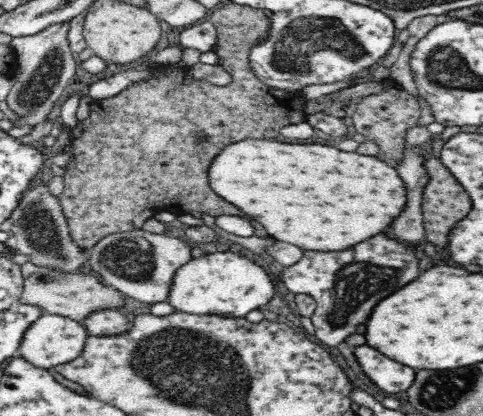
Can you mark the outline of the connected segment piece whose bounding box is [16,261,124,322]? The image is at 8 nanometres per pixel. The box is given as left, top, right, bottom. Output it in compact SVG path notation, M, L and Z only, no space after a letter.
M26 261L19 267L24 282L16 304L37 307L42 313L76 319L77 322L84 320L94 310L115 309L124 305L120 292L110 290L87 270L76 272L76 274L63 274L34 266L30 261Z

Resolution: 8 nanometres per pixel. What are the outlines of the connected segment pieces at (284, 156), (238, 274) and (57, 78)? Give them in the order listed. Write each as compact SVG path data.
M242 140L228 144L210 164L208 183L220 198L262 224L270 236L302 250L350 248L384 230L406 202L402 180L394 168L374 156L360 156L320 144L284 144L274 140Z
M217 251L214 254L196 252L173 274L166 301L150 304L154 316L166 316L174 310L194 315L218 315L245 318L246 314L267 304L274 294L274 284L268 273L246 253Z
M68 22L52 24L50 28L32 36L11 37L7 43L13 50L17 64L14 70L14 86L5 98L8 108L16 116L14 119L9 119L14 128L34 127L46 121L60 94L74 76L78 64L72 56L73 52L67 41L68 27Z

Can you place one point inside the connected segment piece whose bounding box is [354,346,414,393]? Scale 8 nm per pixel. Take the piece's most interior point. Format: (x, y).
(390, 376)

